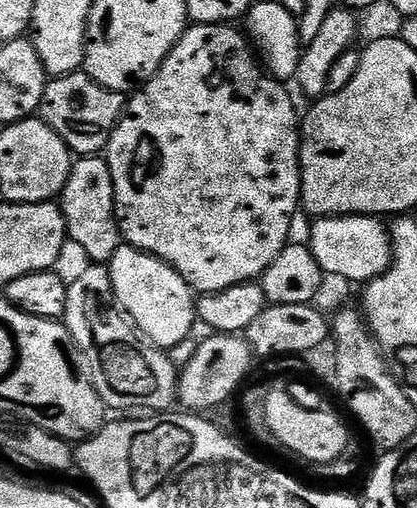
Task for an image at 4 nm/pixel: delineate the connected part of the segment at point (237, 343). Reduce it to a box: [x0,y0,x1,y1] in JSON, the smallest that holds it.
[177,333,253,412]

